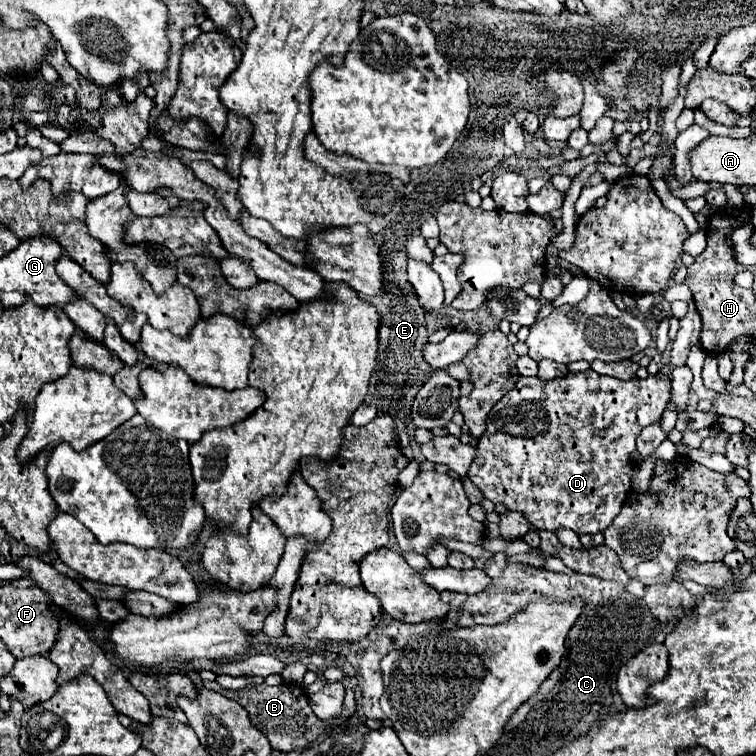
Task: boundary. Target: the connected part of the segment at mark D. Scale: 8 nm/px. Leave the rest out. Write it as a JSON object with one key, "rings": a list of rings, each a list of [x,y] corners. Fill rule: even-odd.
{"rings":[[[589,369],[585,373],[567,373],[565,377],[557,377],[557,379],[551,379],[551,381],[541,381],[537,377],[519,377],[515,387],[503,399],[499,399],[493,405],[493,409],[489,413],[487,429],[477,443],[477,455],[471,463],[467,477],[481,489],[483,497],[487,497],[493,503],[503,503],[509,511],[523,513],[523,517],[539,529],[555,531],[559,527],[567,527],[567,529],[573,529],[577,535],[581,535],[581,533],[601,533],[619,515],[621,505],[631,491],[633,461],[629,459],[629,455],[635,451],[635,439],[639,437],[643,427],[653,425],[661,419],[661,415],[667,407],[667,401],[669,401],[669,393],[671,393],[671,379],[665,373],[659,373],[659,375],[653,375],[653,377],[647,377],[647,379],[633,377],[631,381],[621,381],[621,379],[615,379],[615,377],[603,377],[603,375],[597,375],[593,369]]]}

